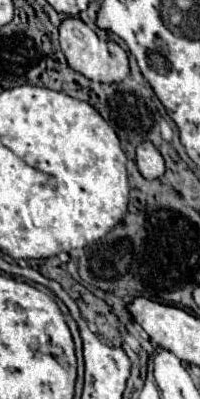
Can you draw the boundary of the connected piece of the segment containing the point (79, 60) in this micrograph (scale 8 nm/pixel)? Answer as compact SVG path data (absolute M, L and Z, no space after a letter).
M69 17L59 25L59 43L67 57L69 67L79 71L81 75L101 81L101 83L117 83L123 81L129 75L129 59L127 53L111 39L101 39L87 23L83 23L79 17Z

